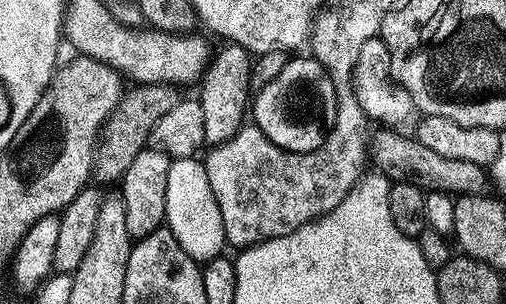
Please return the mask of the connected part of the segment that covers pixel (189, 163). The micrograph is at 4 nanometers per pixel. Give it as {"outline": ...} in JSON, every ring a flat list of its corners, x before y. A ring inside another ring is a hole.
{"outline":[[200,158,175,159,167,169,167,209,165,223,175,233,179,245,192,259,208,261,216,259,226,250,225,230,218,202,211,193,204,162]]}

